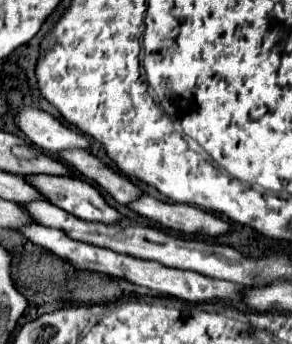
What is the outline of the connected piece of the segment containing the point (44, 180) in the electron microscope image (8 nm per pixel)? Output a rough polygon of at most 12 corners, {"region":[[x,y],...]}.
{"region":[[26,177],[52,205],[82,221],[114,225],[122,215],[82,179]]}

